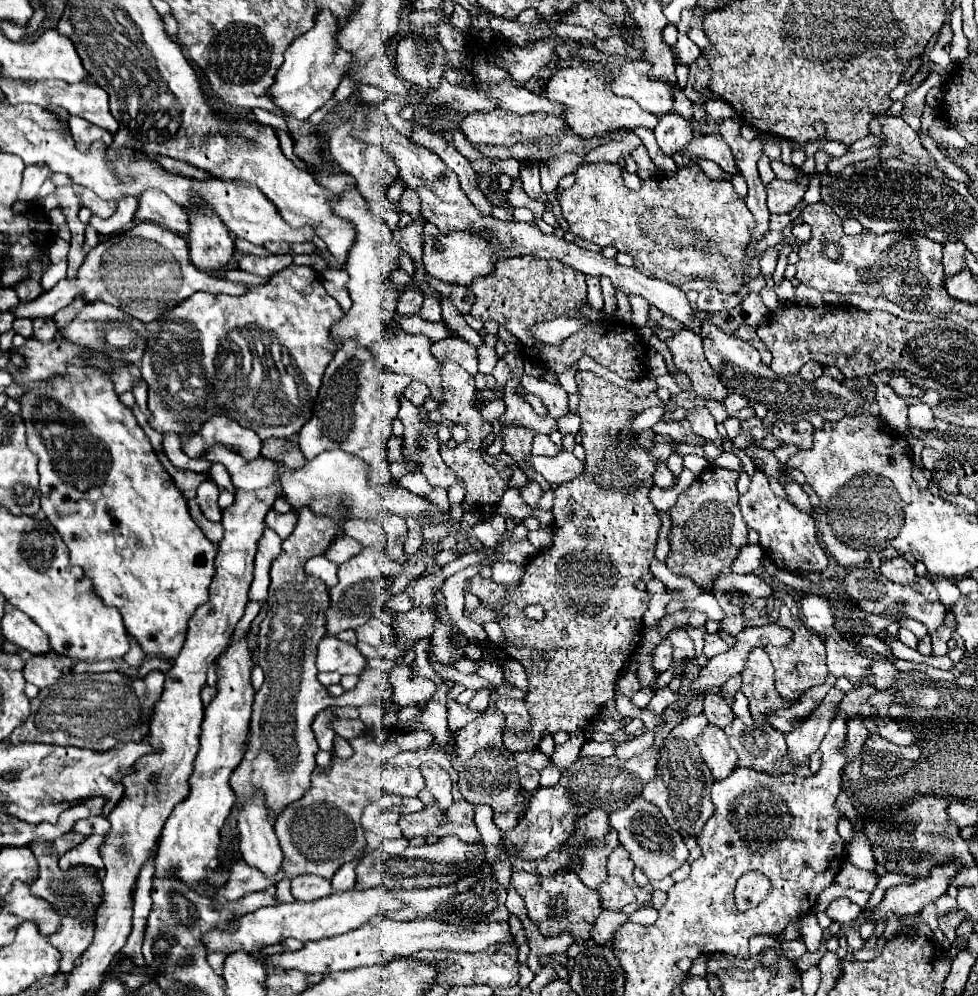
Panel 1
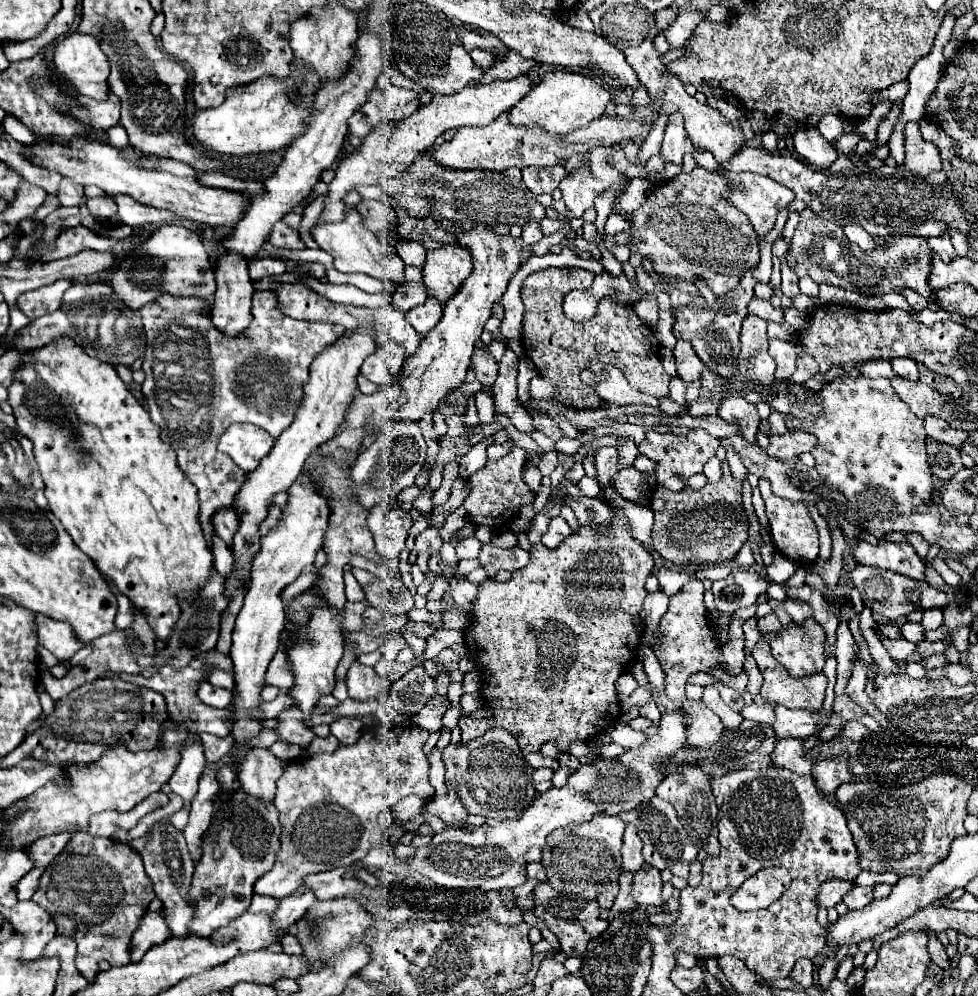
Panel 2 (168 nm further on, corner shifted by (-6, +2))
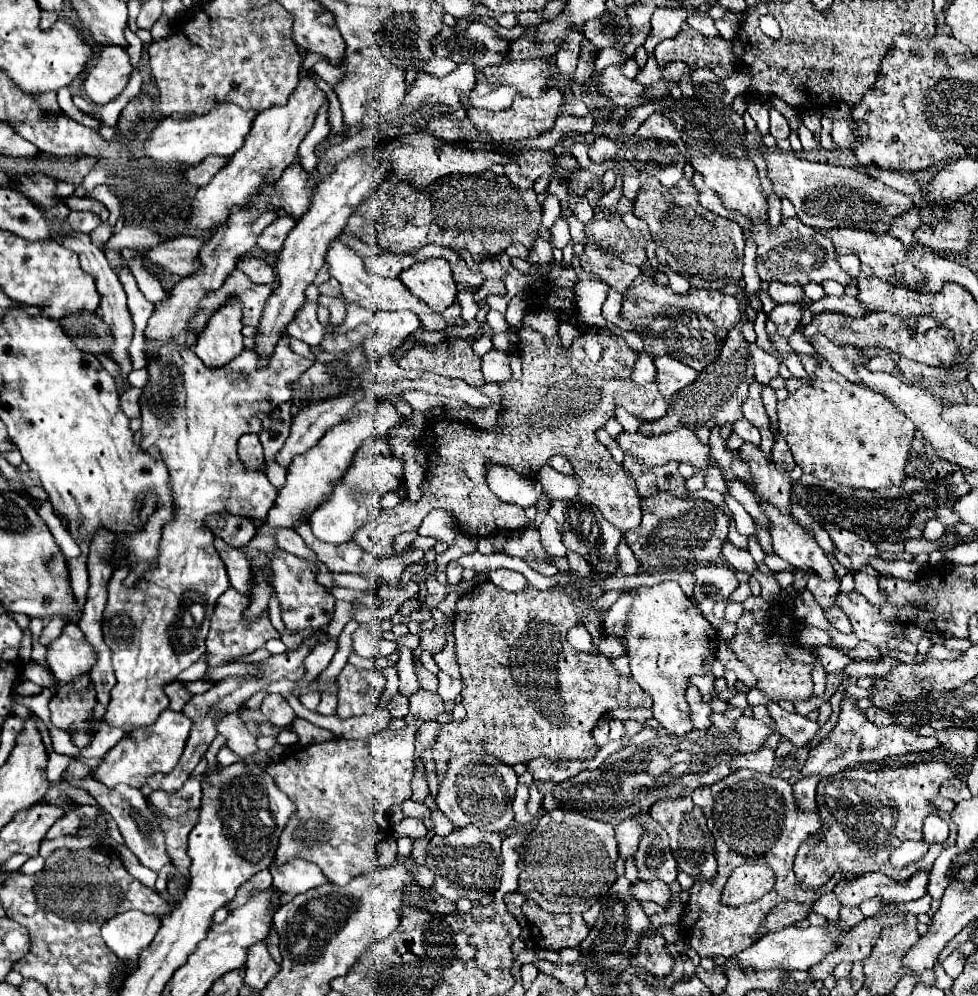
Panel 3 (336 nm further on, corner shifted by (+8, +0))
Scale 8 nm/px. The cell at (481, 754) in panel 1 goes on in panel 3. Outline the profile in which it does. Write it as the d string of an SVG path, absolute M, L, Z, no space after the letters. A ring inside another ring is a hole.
M490 754L456 756L454 760L450 760L448 772L440 782L436 806L442 814L446 814L452 820L456 828L476 826L486 828L490 832L504 832L506 828L510 828L514 820L512 800L516 796L516 786L518 778L514 770L502 764L498 758Z

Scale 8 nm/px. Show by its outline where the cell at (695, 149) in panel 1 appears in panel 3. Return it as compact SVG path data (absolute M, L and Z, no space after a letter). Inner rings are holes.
M764 152L768 164L768 178L774 184L774 194L778 198L786 196L796 206L798 218L814 228L860 228L872 232L888 232L894 216L900 216L914 208L910 196L888 188L880 180L870 178L864 172L844 166L820 164L800 160L786 152ZM856 184L856 192L854 192Z

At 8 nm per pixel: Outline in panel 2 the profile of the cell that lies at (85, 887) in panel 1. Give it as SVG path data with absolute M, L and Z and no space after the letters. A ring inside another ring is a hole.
M74 832L64 854L42 874L32 900L40 902L52 914L58 934L76 938L76 968L86 980L94 980L94 974L100 970L100 960L110 962L110 966L128 964L128 940L140 924L140 914L144 914L154 900L154 890L152 880L144 872L142 856L128 844L90 836L88 832ZM128 886L132 886L132 890L128 890ZM132 902L136 902L136 906L132 906ZM128 910L136 910L136 914L128 914ZM62 918L72 922L60 922Z

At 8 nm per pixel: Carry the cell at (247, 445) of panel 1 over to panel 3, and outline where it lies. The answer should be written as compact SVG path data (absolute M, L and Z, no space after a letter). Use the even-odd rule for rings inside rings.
M244 434L238 440L238 458L246 468L260 468L264 464L264 454L258 434Z

